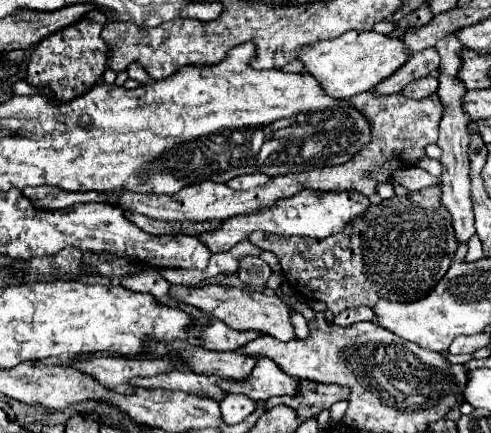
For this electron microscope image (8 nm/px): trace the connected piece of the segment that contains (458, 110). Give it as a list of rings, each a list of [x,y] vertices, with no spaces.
[[[453,31],[445,35],[437,45],[437,53],[441,57],[441,65],[437,69],[437,79],[439,79],[439,89],[437,95],[443,103],[443,119],[439,125],[439,141],[437,145],[441,147],[441,165],[443,165],[443,189],[441,189],[441,203],[449,209],[453,217],[453,229],[457,233],[459,243],[467,243],[471,235],[475,235],[473,227],[473,207],[471,207],[471,197],[469,197],[469,169],[467,169],[467,145],[469,145],[469,123],[471,119],[463,111],[463,95],[467,93],[463,81],[459,81],[459,65],[461,65],[461,41],[459,41],[459,31]]]

